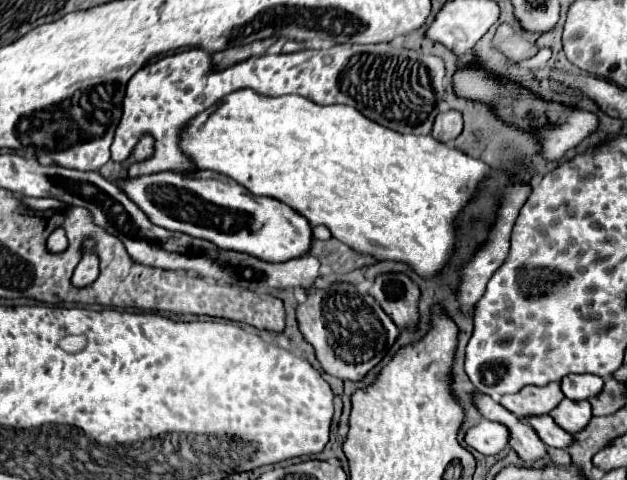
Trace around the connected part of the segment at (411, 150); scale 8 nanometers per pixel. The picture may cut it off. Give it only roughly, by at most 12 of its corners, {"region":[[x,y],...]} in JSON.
{"region":[[241,88],[181,152],[375,260],[441,270],[489,166]]}

